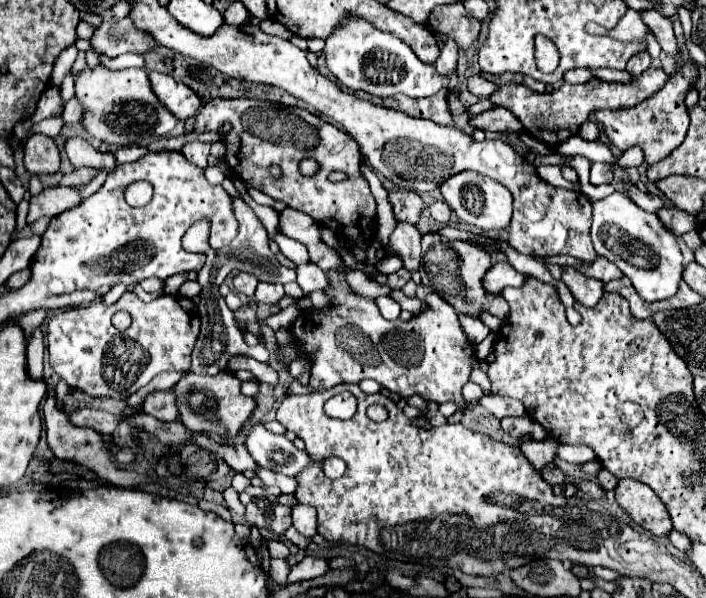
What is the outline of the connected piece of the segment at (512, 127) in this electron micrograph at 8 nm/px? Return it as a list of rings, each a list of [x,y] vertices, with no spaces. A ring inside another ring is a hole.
[[[494,107],[494,109],[488,109],[488,111],[480,113],[480,115],[472,115],[468,119],[468,125],[474,127],[474,129],[498,131],[498,133],[522,131],[522,123],[504,107]]]

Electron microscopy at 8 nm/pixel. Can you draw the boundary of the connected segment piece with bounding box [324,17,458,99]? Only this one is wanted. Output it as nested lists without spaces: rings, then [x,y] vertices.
[[[350,17],[340,27],[336,27],[336,31],[332,31],[332,35],[326,39],[324,55],[330,73],[344,87],[348,87],[350,91],[362,89],[376,97],[390,97],[396,93],[404,93],[412,99],[420,99],[420,97],[432,97],[442,89],[452,91],[458,85],[456,71],[450,73],[448,77],[440,75],[434,63],[422,63],[404,41],[356,17]]]

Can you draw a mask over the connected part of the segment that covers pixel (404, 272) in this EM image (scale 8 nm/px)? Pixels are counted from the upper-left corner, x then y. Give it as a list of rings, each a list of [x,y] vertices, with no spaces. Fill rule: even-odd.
[[[400,269],[400,271],[396,271],[396,273],[392,273],[392,275],[382,275],[378,281],[380,283],[386,283],[386,285],[390,285],[392,289],[402,289],[404,285],[406,285],[406,281],[410,281],[410,277],[412,277],[412,273],[408,271],[408,269]]]

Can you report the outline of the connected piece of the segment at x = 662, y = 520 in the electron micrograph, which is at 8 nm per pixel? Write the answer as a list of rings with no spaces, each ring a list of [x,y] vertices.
[[[620,479],[614,493],[618,505],[652,535],[662,537],[672,531],[668,509],[648,485],[636,479]]]

